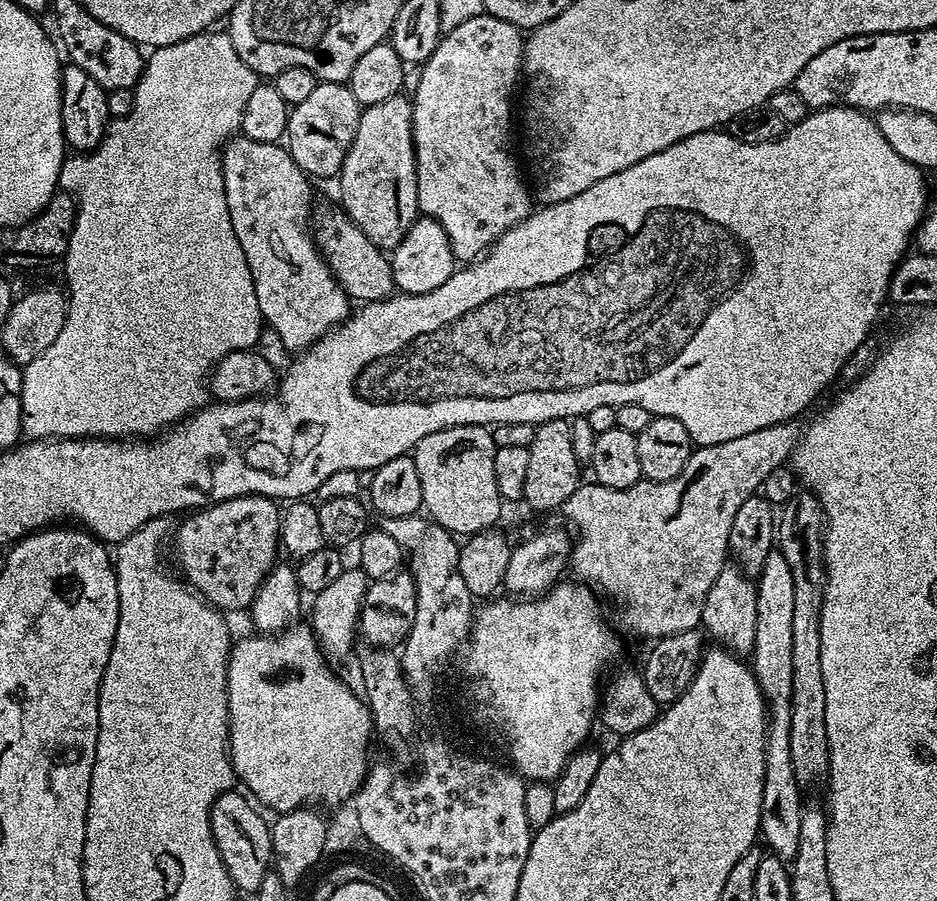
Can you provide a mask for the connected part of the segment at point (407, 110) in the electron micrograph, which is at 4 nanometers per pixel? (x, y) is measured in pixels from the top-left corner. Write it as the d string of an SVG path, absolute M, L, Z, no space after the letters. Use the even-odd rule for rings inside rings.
M401 94L386 98L374 106L364 108L360 113L358 130L354 142L346 154L338 173L340 200L343 211L382 250L396 248L418 218L418 182L416 181L416 151L412 137L412 101Z

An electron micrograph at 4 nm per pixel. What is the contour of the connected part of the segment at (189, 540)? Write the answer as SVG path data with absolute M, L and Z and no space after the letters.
M239 496L229 500L217 500L185 515L181 519L185 520L176 532L176 560L180 563L181 572L179 575L197 596L201 596L225 614L240 612L243 608L244 611L251 609L252 599L258 594L268 573L278 563L276 548L278 552L281 547L281 515L277 501L269 500L266 496Z

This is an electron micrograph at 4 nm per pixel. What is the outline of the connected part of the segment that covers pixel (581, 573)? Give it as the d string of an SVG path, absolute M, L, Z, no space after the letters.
M796 422L775 424L754 430L754 434L742 434L742 438L730 438L730 442L697 447L686 466L682 466L682 474L666 482L642 478L629 488L581 483L566 498L562 509L562 515L576 527L570 557L570 572L577 576L573 577L601 593L608 592L610 599L621 604L620 616L625 626L634 635L645 636L648 642L682 634L691 628L699 629L706 594L730 556L728 539L734 514L738 514L746 498L761 491L763 482L774 470L789 463L800 441L802 428L798 425Z

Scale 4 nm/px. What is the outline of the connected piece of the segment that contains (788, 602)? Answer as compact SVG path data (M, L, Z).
M774 550L768 558L766 558L766 566L762 566L760 575L755 577L755 586L757 590L757 625L755 627L754 646L750 655L750 667L752 673L756 676L758 686L764 695L764 706L766 709L766 735L764 738L764 761L766 762L766 774L762 782L762 814L760 815L760 836L762 840L768 843L767 851L771 855L777 856L778 859L791 862L798 854L798 825L802 822L802 806L804 800L800 792L802 792L801 784L796 781L794 774L794 762L790 758L790 710L792 709L792 683L794 682L794 658L792 657L792 628L794 615L794 574L790 574L790 565L786 563L786 558L779 550Z

